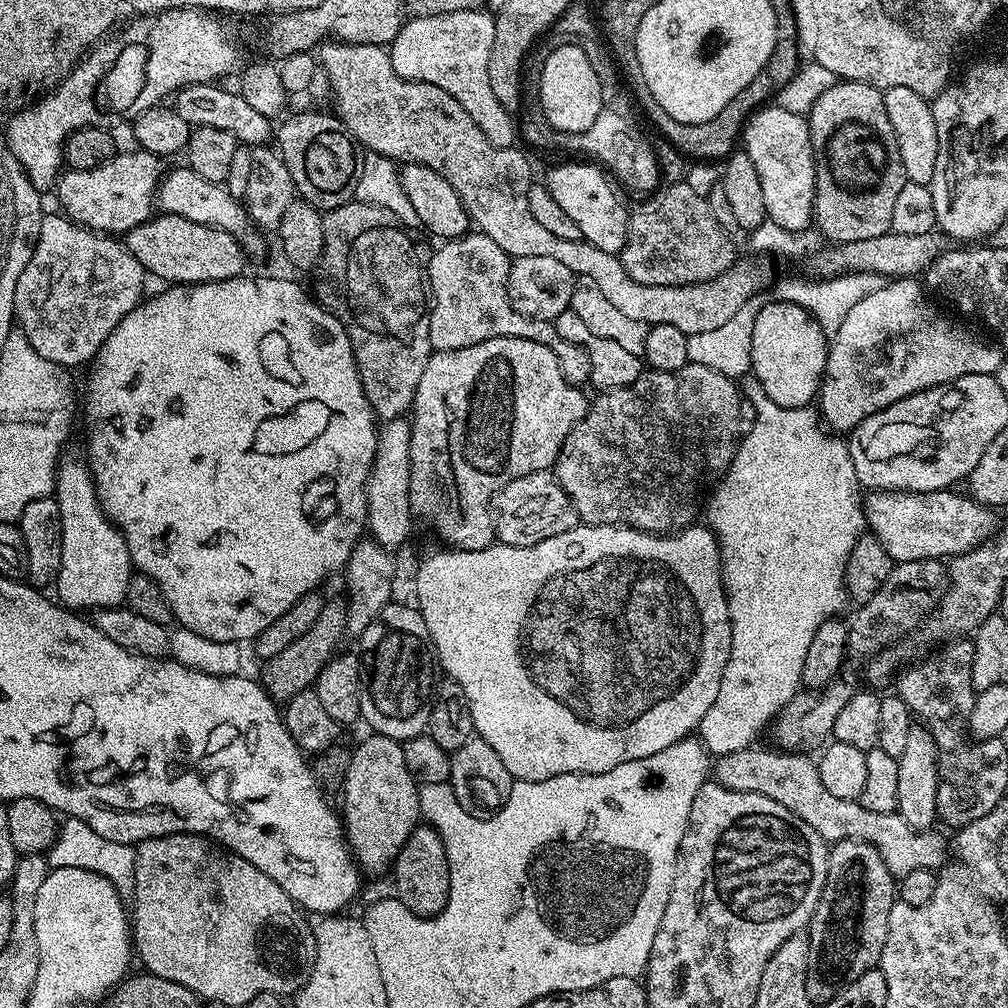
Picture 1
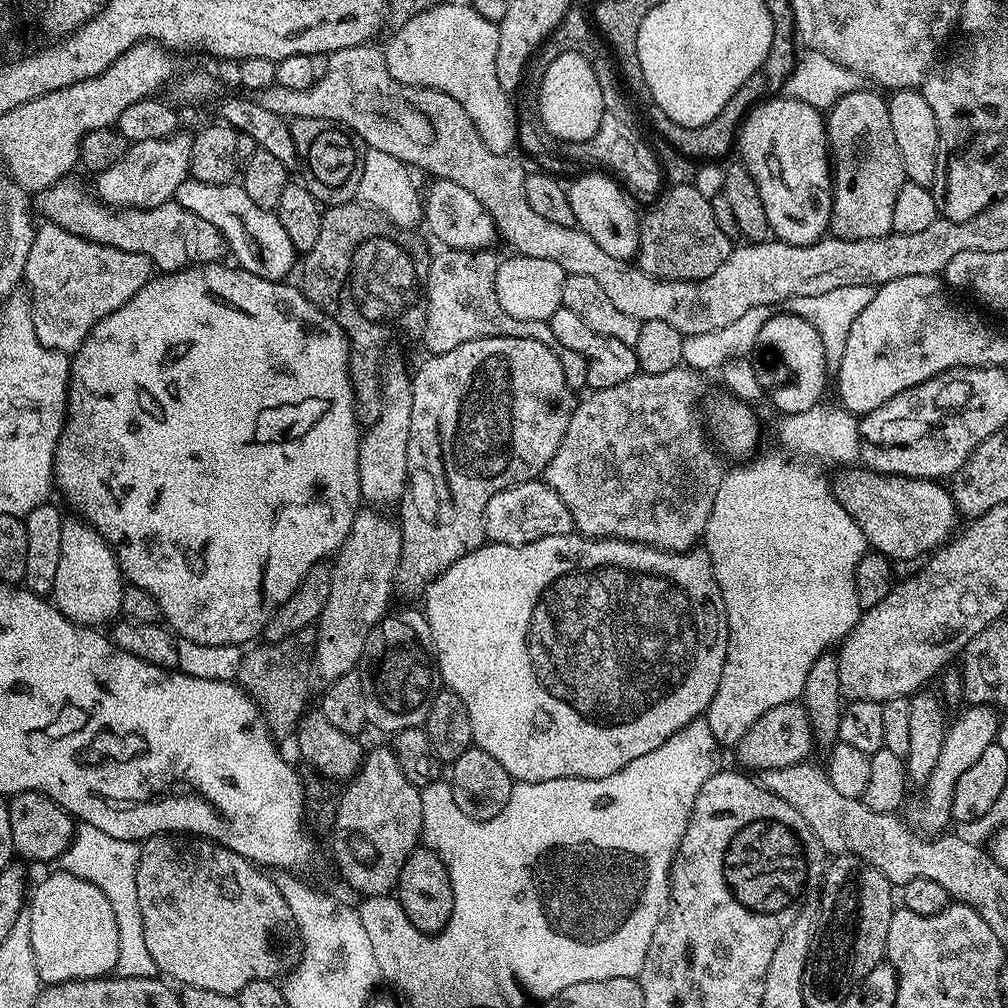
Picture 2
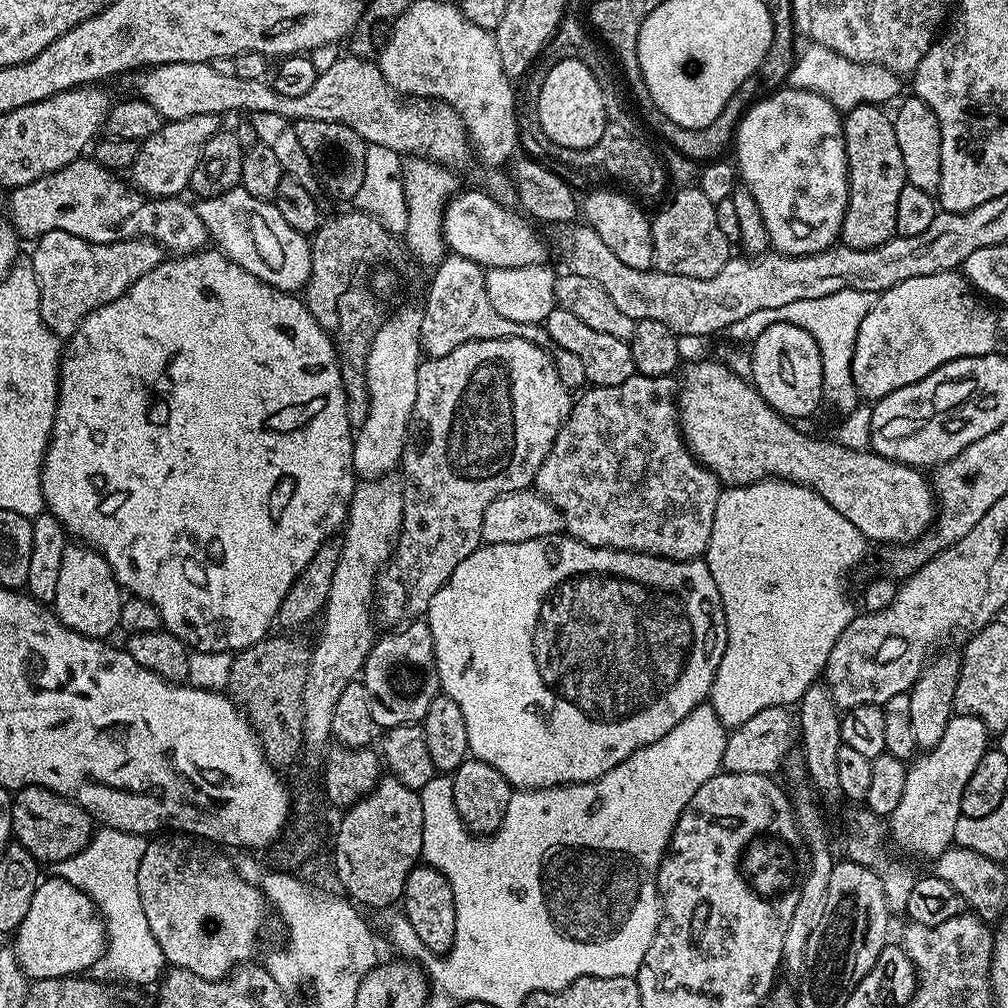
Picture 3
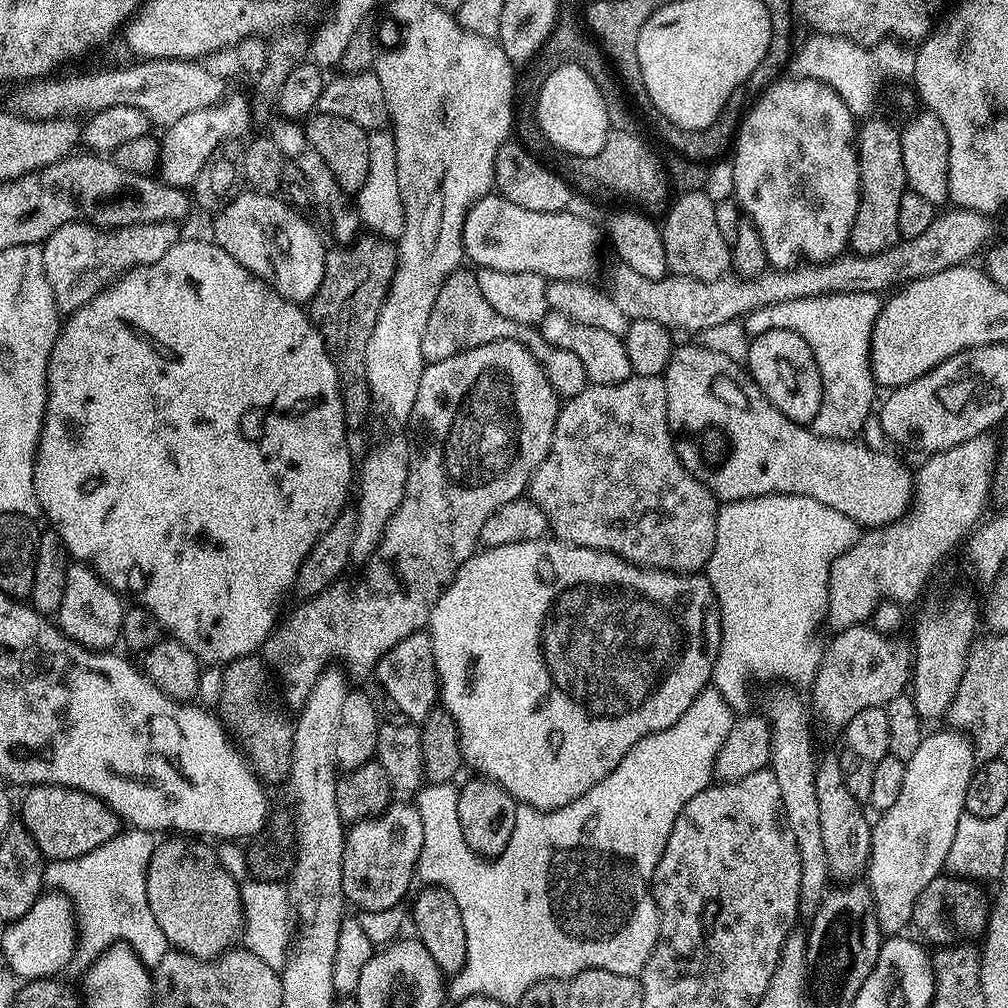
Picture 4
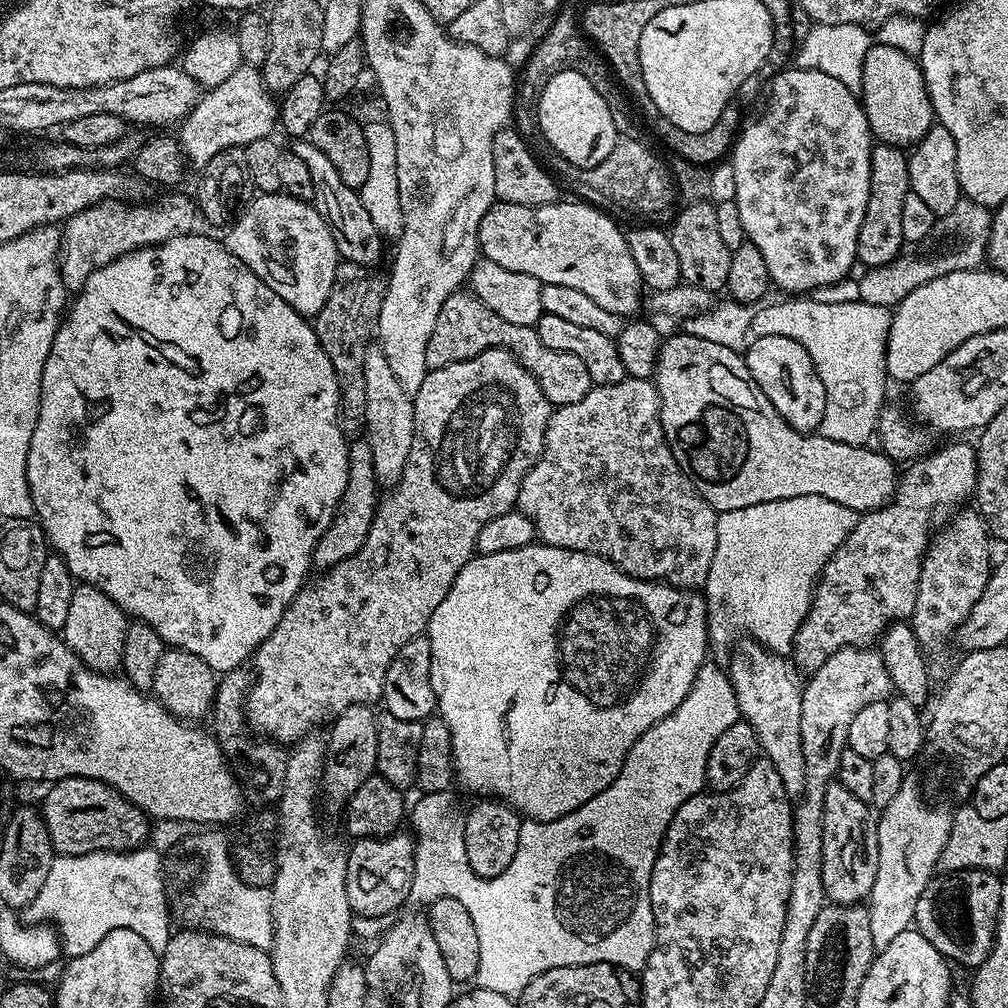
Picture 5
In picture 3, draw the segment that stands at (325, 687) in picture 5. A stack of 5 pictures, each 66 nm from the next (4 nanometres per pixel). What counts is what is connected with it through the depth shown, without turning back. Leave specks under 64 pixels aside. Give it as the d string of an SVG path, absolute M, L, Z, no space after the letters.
M503 336L497 340L471 340L450 350L450 354L421 359L418 370L418 398L414 402L412 423L408 425L408 442L404 445L402 457L402 479L407 485L404 489L404 524L396 540L396 549L392 551L391 558L376 580L374 612L381 625L384 623L388 624L384 626L400 626L405 622L416 622L427 613L434 594L438 594L450 574L458 570L458 562L466 562L466 558L470 558L470 554L474 554L474 550L481 547L482 514L486 514L486 506L490 506L490 502L494 502L494 498L502 494L523 492L535 485L538 470L542 462L546 462L546 454L550 454L554 438L558 438L558 430L562 430L573 403L573 393L564 385L562 378L558 378L558 370L550 354L526 338Z

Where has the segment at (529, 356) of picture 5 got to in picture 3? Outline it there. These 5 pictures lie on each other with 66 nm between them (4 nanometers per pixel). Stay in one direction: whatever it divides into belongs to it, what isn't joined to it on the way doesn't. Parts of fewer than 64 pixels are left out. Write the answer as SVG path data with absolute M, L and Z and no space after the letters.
M455 254L445 255L444 261L437 264L431 273L432 281L428 284L428 297L422 303L422 330L420 347L425 357L450 354L458 346L471 340L497 340L503 336L526 338L550 354L558 370L558 378L569 390L580 390L588 384L586 370L582 362L570 350L562 350L558 342L550 338L543 324L519 324L502 318L494 306L490 306L490 297L486 294L485 269L475 264L470 258Z

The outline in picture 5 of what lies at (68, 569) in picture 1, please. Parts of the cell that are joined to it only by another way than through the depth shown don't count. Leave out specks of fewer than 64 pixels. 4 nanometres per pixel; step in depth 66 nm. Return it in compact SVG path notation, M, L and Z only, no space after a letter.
M80 584L74 590L74 598L70 598L70 615L62 630L62 639L70 651L92 671L112 674L121 667L122 646L126 642L129 623L129 617L113 600L106 598L102 590Z

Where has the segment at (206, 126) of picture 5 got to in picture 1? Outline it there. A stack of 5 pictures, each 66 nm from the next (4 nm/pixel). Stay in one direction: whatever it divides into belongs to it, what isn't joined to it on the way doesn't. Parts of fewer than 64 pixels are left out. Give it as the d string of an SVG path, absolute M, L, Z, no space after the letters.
M121 151L102 166L94 166L90 170L65 171L56 181L54 189L54 195L60 199L60 204L64 207L61 208L63 215L67 216L73 224L79 224L96 234L126 234L149 219L154 212L154 201L158 196L160 181L166 172L165 161L153 152L135 151Z

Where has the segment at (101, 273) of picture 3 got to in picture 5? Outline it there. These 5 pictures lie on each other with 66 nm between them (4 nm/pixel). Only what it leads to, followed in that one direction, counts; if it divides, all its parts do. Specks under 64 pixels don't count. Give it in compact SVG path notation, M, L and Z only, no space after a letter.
M172 190L169 196L164 196L161 200L156 200L153 204L148 204L149 202L136 202L136 203L128 203L123 199L117 198L115 200L104 200L101 204L95 204L94 206L90 206L86 210L82 210L78 214L74 214L67 220L67 222L63 225L62 228L62 255L59 257L60 261L60 277L64 280L65 289L68 290L78 290L82 285L86 282L86 278L90 273L95 270L95 268L101 268L102 266L106 266L110 262L114 262L119 258L119 256L124 256L128 252L133 252L134 250L138 250L139 248L147 248L153 244L164 244L170 238L174 238L175 236L186 236L189 235L193 231L192 228L196 224L196 220L198 221L198 204L195 199L191 195L183 196L180 193L180 190Z

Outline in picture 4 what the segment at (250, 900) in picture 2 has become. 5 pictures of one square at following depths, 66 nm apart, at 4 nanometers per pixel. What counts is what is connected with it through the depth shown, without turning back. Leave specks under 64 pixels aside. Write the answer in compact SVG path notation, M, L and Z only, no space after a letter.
M184 834L169 835L157 843L146 874L146 898L150 902L154 922L162 926L162 934L166 934L169 945L175 951L185 952L199 960L212 960L228 951L241 939L244 927L240 885L220 864L217 849L208 844L211 843Z

